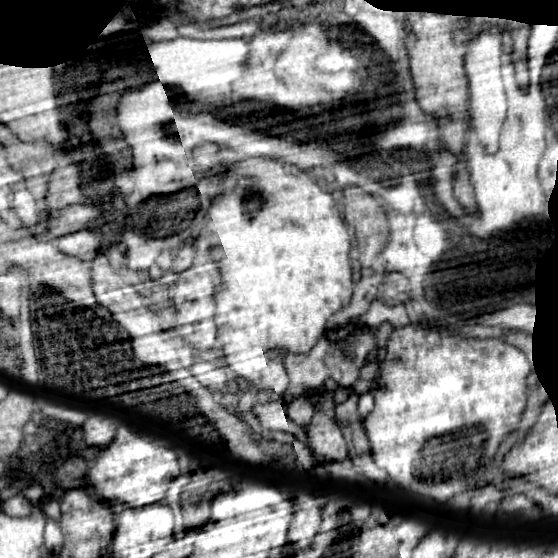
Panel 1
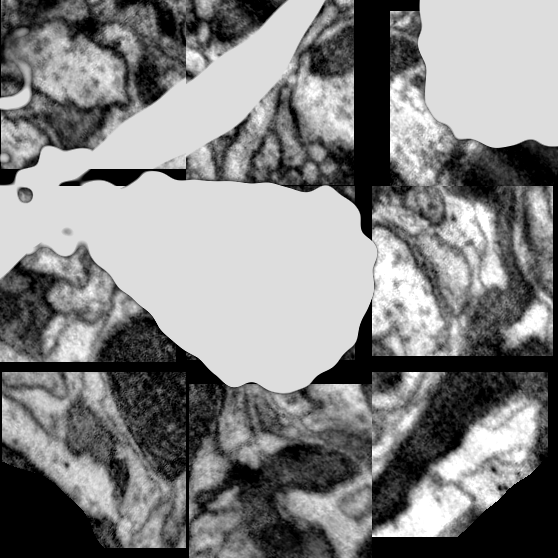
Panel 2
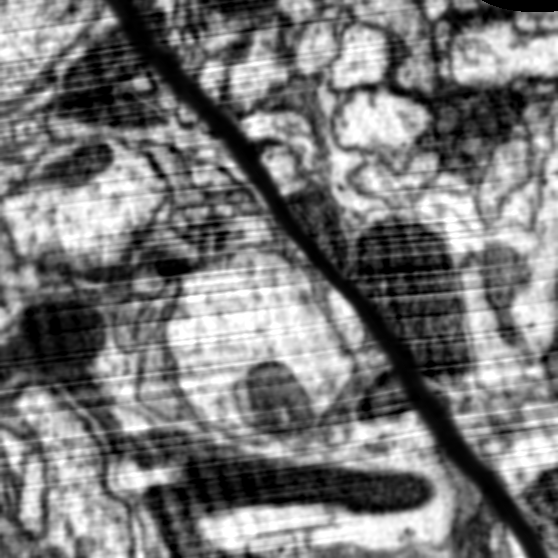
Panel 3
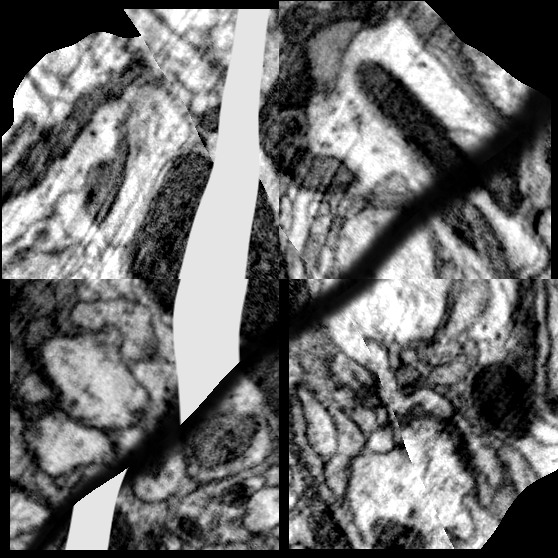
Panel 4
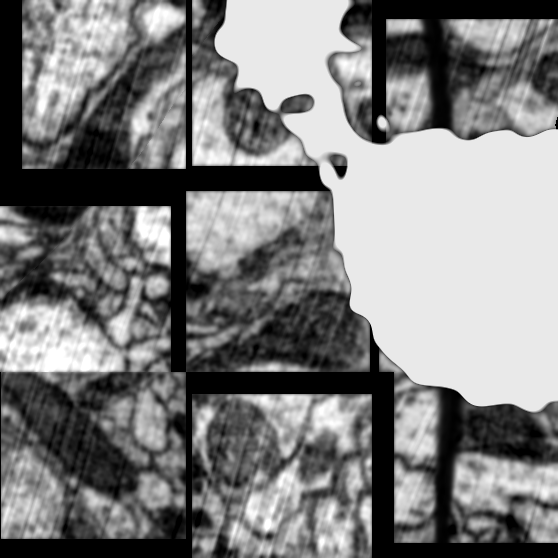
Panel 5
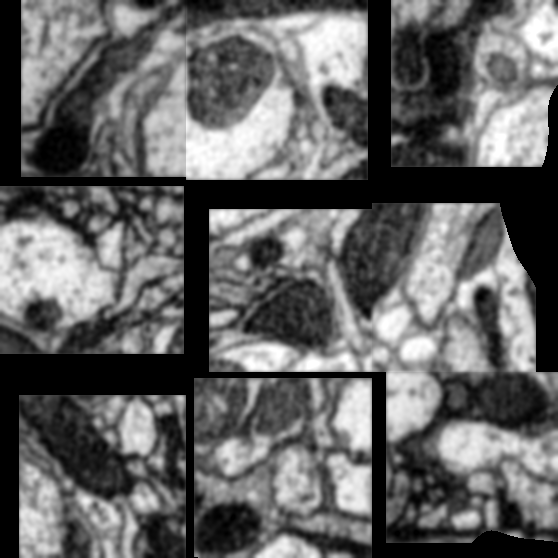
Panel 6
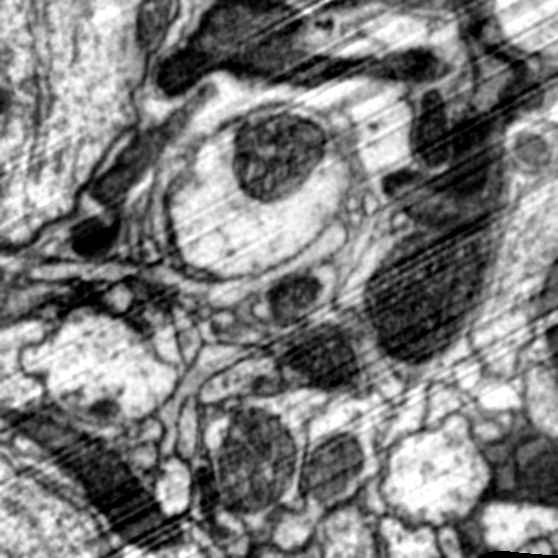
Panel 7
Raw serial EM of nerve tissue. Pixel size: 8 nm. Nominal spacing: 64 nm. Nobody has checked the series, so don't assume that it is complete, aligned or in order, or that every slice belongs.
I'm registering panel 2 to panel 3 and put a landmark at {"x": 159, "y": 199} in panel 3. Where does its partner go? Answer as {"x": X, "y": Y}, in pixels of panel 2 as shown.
{"x": 306, "y": 144}

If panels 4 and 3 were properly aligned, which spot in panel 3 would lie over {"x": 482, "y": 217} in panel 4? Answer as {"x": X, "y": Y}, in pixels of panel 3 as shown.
{"x": 174, "y": 468}

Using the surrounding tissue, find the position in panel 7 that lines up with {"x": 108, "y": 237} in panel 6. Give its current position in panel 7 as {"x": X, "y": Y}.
{"x": 161, "y": 327}

